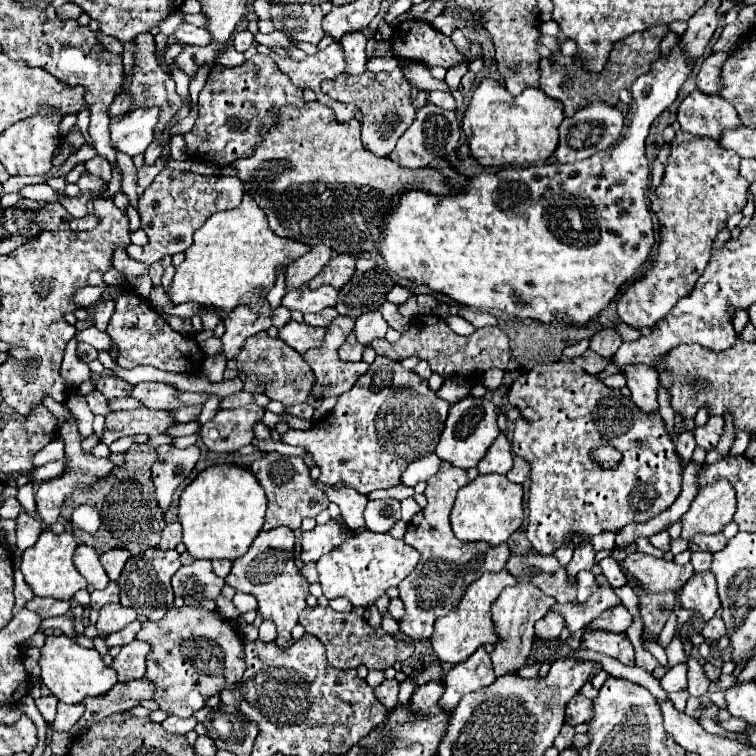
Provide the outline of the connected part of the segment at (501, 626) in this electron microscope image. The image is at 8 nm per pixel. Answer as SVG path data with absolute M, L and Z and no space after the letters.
M518 581L514 587L506 587L496 603L492 603L492 621L494 621L494 631L496 631L496 645L490 651L490 659L496 671L496 677L504 677L510 673L516 673L520 667L528 663L528 655L532 651L534 643L534 623L542 619L548 609L556 603L550 595L544 595L536 585Z

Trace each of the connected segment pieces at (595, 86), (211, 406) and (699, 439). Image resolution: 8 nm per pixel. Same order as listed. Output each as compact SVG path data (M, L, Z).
M656 25L656 27L650 27L642 33L634 33L624 41L618 41L612 49L612 71L610 71L610 65L608 65L598 75L584 71L580 67L580 59L576 59L576 57L564 57L560 53L552 53L552 57L540 61L540 89L548 97L562 103L564 115L574 115L576 107L584 107L592 101L604 101L604 103L616 105L618 103L618 91L630 89L632 83L642 73L646 73L650 69L650 65L658 59L660 41L666 37L666 33L668 33L668 27Z
M210 395L210 399L204 403L202 413L200 413L200 417L198 417L198 425L200 425L200 427L202 427L204 423L208 423L208 421L216 415L216 411L218 411L218 403L220 403L220 399L218 399L216 395Z
M710 417L706 425L700 425L694 429L694 437L696 437L696 443L700 447L704 447L706 451L714 449L720 441L720 435L722 435L722 427L724 427L724 419L722 417Z

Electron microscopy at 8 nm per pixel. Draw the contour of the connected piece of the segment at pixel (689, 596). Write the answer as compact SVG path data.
M712 571L694 573L692 579L688 579L688 583L682 587L680 605L684 609L696 611L696 617L692 619L694 631L702 631L704 623L708 619L712 619L720 607L720 597L716 595L716 579L714 579Z

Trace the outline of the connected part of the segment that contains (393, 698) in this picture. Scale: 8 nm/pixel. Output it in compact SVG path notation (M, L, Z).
M386 679L382 685L378 685L374 689L376 699L380 699L380 703L386 709L394 709L398 705L398 681L396 679Z

